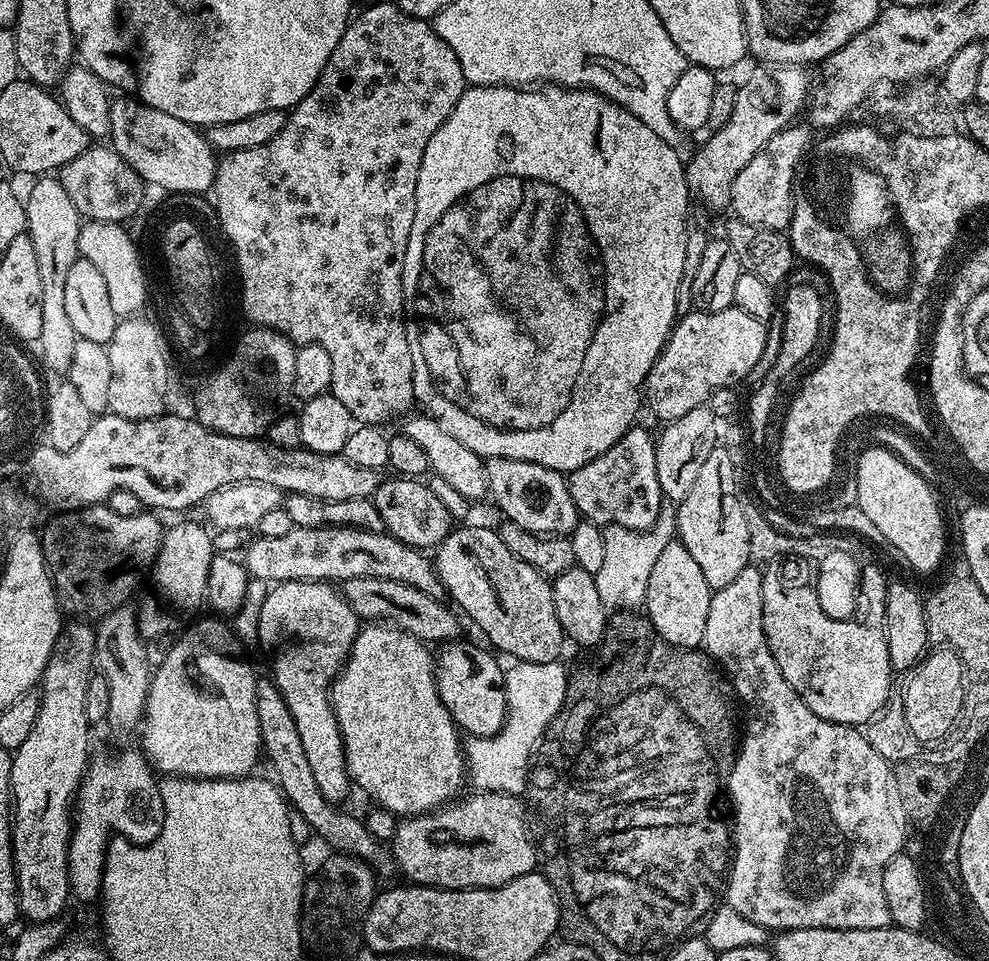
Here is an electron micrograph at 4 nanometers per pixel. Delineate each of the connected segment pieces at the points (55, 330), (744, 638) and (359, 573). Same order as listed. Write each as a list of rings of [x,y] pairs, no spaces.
[[[41,175],[33,184],[36,185],[29,190],[28,200],[26,196],[23,205],[26,231],[30,242],[34,242],[34,254],[38,257],[38,274],[42,277],[42,334],[38,347],[45,362],[54,371],[64,374],[70,366],[70,358],[74,358],[74,346],[78,339],[66,314],[66,278],[70,274],[70,266],[74,266],[80,256],[78,234],[82,217],[74,202],[70,202],[70,194],[62,190],[55,175]]]
[[[749,566],[744,568],[742,574],[738,574],[738,578],[734,578],[734,582],[730,582],[728,585],[722,586],[713,591],[712,601],[710,602],[710,614],[706,614],[706,630],[704,631],[704,642],[702,645],[703,651],[707,652],[713,660],[717,661],[719,667],[726,673],[727,679],[730,681],[735,695],[738,697],[739,703],[740,700],[744,703],[744,720],[742,716],[742,739],[738,744],[740,753],[737,754],[736,761],[734,761],[735,756],[731,761],[731,764],[733,763],[732,773],[729,774],[728,780],[726,776],[726,792],[729,792],[729,794],[732,795],[732,804],[736,807],[736,828],[734,824],[734,855],[731,857],[730,871],[726,876],[726,892],[728,888],[728,900],[726,900],[727,907],[738,910],[738,914],[742,914],[742,918],[750,918],[750,922],[754,922],[766,930],[772,930],[772,928],[776,928],[775,930],[787,930],[790,928],[887,928],[892,924],[892,915],[886,906],[886,890],[882,890],[882,874],[886,870],[886,866],[891,863],[895,856],[905,847],[904,843],[900,840],[900,833],[896,821],[893,819],[896,811],[888,809],[891,802],[887,799],[887,785],[885,779],[886,774],[890,769],[889,761],[884,760],[882,754],[878,754],[878,750],[874,750],[874,746],[870,746],[867,735],[865,735],[859,727],[851,724],[835,724],[826,718],[818,718],[818,714],[814,714],[814,710],[810,710],[810,706],[806,706],[806,702],[802,702],[802,698],[794,690],[794,686],[790,686],[790,682],[786,682],[786,678],[782,678],[782,670],[778,670],[778,662],[774,662],[774,654],[770,654],[770,646],[766,642],[764,623],[762,622],[762,582],[764,581],[764,574],[759,567],[756,567],[757,569],[755,567],[756,566]]]
[[[292,527],[290,534],[285,534],[283,538],[266,538],[265,536],[257,535],[256,541],[245,550],[242,555],[242,563],[248,569],[248,575],[253,581],[256,580],[272,580],[268,582],[279,582],[281,580],[318,580],[321,582],[343,582],[350,578],[362,578],[363,576],[373,576],[374,578],[386,578],[394,582],[402,582],[406,586],[414,586],[414,590],[422,590],[426,594],[437,598],[445,595],[444,585],[440,582],[440,576],[436,572],[436,565],[431,559],[428,560],[423,551],[419,548],[412,548],[409,544],[404,544],[400,540],[395,540],[387,532],[371,532],[370,530],[362,530],[361,528],[297,528]]]

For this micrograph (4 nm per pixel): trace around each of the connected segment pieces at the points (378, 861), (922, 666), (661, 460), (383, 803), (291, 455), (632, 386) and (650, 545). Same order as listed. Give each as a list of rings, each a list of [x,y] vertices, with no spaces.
[[[260,678],[256,681],[256,705],[258,706],[258,730],[263,755],[272,763],[271,775],[284,799],[297,812],[306,818],[309,829],[316,832],[332,847],[333,853],[352,856],[372,868],[377,877],[397,875],[396,860],[392,857],[391,847],[385,841],[370,834],[367,823],[348,812],[336,810],[331,801],[325,799],[314,782],[314,770],[306,759],[306,749],[302,747],[302,738],[298,735],[298,726],[294,726],[294,714],[286,706],[278,686],[271,679]]]
[[[938,648],[925,655],[909,678],[912,686],[908,690],[908,698],[900,704],[900,708],[906,712],[914,732],[926,739],[928,744],[935,744],[953,731],[965,706],[967,692],[964,688],[964,666],[951,648]]]
[[[701,406],[690,410],[690,414],[682,414],[682,418],[669,420],[655,437],[656,465],[658,466],[658,486],[664,491],[669,501],[679,502],[694,486],[706,457],[718,443],[718,421],[711,407]]]
[[[368,622],[361,627],[359,634],[356,636],[356,640],[352,643],[352,649],[348,651],[348,659],[344,662],[344,667],[340,669],[339,672],[336,673],[333,682],[332,682],[332,691],[330,693],[330,699],[332,701],[332,709],[334,710],[334,714],[336,715],[336,721],[338,722],[338,726],[340,727],[340,737],[342,738],[342,742],[344,743],[344,753],[346,754],[346,766],[348,767],[348,775],[354,781],[355,787],[356,784],[361,788],[362,791],[365,792],[368,796],[373,796],[374,799],[377,800],[379,807],[383,809],[385,812],[391,812],[393,816],[397,818],[407,818],[410,816],[419,816],[422,812],[431,812],[441,806],[447,805],[449,801],[453,799],[452,796],[456,791],[459,790],[463,784],[466,784],[466,765],[464,762],[464,750],[462,747],[462,736],[458,731],[456,724],[450,718],[450,714],[446,710],[446,706],[442,702],[442,698],[439,694],[436,693],[436,670],[434,667],[434,656],[430,651],[428,653],[429,645],[425,643],[425,641],[420,640],[416,636],[411,636],[409,632],[403,632],[402,629],[395,627],[391,624],[385,624],[383,622]]]
[[[100,414],[93,419],[90,430],[82,437],[82,442],[70,450],[74,462],[74,478],[70,478],[68,486],[74,488],[78,500],[82,500],[82,508],[86,508],[86,500],[96,506],[107,501],[115,491],[132,491],[140,499],[141,505],[152,510],[165,508],[168,512],[180,512],[183,508],[199,505],[214,490],[227,484],[238,482],[267,482],[269,486],[280,489],[287,494],[310,494],[310,498],[322,498],[330,502],[346,502],[346,498],[369,499],[378,490],[382,479],[381,470],[366,470],[366,466],[354,466],[343,454],[323,456],[312,452],[309,448],[283,448],[269,444],[267,439],[251,436],[227,436],[221,432],[212,432],[202,426],[194,418],[188,420],[184,416],[165,414],[153,420],[127,420],[121,416]]]
[[[477,84],[477,85],[475,85],[475,86],[468,86],[468,87],[465,87],[465,89],[464,89],[464,93],[463,93],[463,94],[462,94],[462,98],[458,98],[458,106],[454,106],[454,110],[450,110],[450,118],[446,118],[446,122],[442,122],[442,126],[438,126],[438,130],[434,130],[434,134],[433,134],[433,135],[432,135],[432,137],[431,137],[431,138],[430,138],[430,142],[426,142],[426,154],[422,154],[422,166],[421,166],[421,167],[420,167],[420,169],[419,169],[419,170],[418,170],[418,186],[417,186],[417,187],[416,187],[416,209],[415,209],[415,210],[414,210],[414,226],[413,226],[413,227],[412,227],[412,229],[411,229],[411,230],[410,230],[410,242],[409,242],[409,243],[408,243],[408,245],[407,245],[407,246],[406,246],[406,262],[405,262],[405,263],[404,263],[404,265],[403,265],[403,266],[402,266],[402,286],[403,286],[403,287],[404,287],[404,329],[405,329],[405,330],[406,330],[406,338],[407,338],[407,339],[408,339],[408,341],[409,341],[409,342],[410,342],[410,358],[411,358],[411,359],[412,359],[412,381],[413,381],[413,382],[414,382],[414,394],[415,394],[415,395],[416,395],[416,404],[417,404],[417,405],[419,405],[419,407],[421,407],[421,406],[422,406],[422,407],[424,407],[424,408],[421,408],[421,409],[423,409],[423,411],[424,411],[424,412],[425,412],[425,413],[427,413],[427,415],[429,415],[429,416],[431,416],[431,417],[432,417],[432,419],[433,419],[433,420],[437,420],[437,422],[438,422],[438,423],[439,423],[439,424],[440,424],[440,425],[441,425],[441,426],[442,426],[442,430],[446,430],[446,431],[447,431],[447,432],[449,432],[449,433],[450,433],[450,434],[454,434],[454,438],[458,438],[458,442],[462,442],[462,446],[470,446],[470,450],[474,450],[474,451],[475,451],[475,452],[477,452],[477,454],[479,454],[479,455],[480,455],[480,457],[481,457],[481,458],[487,458],[487,457],[490,457],[490,456],[501,456],[501,457],[502,457],[502,458],[518,458],[518,459],[519,459],[519,460],[521,460],[521,461],[522,461],[522,462],[534,462],[534,463],[535,463],[535,464],[537,464],[537,465],[538,465],[538,466],[546,466],[546,467],[547,467],[547,468],[549,468],[549,469],[550,469],[550,470],[554,470],[554,471],[555,471],[555,472],[563,472],[563,473],[565,473],[565,474],[567,474],[567,473],[569,473],[569,472],[573,472],[573,471],[574,471],[574,469],[576,469],[576,468],[577,468],[577,467],[578,467],[578,466],[586,466],[586,462],[590,462],[590,461],[591,461],[591,460],[593,460],[593,459],[594,459],[594,458],[598,458],[598,454],[602,454],[602,453],[603,453],[603,452],[605,452],[605,451],[606,451],[606,450],[610,450],[610,446],[614,446],[614,442],[618,442],[618,438],[622,438],[622,437],[623,437],[623,436],[624,436],[624,435],[625,435],[625,434],[626,434],[626,433],[628,433],[628,430],[629,430],[629,428],[631,428],[631,427],[633,427],[633,425],[635,425],[635,424],[636,424],[636,423],[637,423],[637,420],[636,420],[636,411],[638,411],[638,410],[639,410],[639,408],[642,408],[642,389],[643,389],[643,386],[644,386],[644,382],[645,382],[645,380],[647,380],[647,379],[648,379],[648,375],[649,375],[649,374],[650,374],[650,370],[651,370],[651,369],[652,369],[652,367],[653,367],[653,366],[654,366],[654,362],[655,362],[655,361],[656,361],[656,360],[657,360],[657,359],[658,359],[658,357],[660,357],[660,351],[662,351],[662,349],[663,349],[663,348],[664,348],[664,344],[665,344],[665,342],[667,342],[667,340],[668,340],[668,336],[669,336],[669,335],[670,335],[670,334],[671,334],[671,333],[672,333],[672,330],[673,330],[673,327],[674,327],[674,325],[675,325],[675,323],[676,323],[676,321],[677,321],[677,319],[678,319],[678,317],[677,317],[677,315],[676,315],[676,299],[677,299],[677,298],[678,298],[678,282],[682,282],[682,266],[683,266],[683,265],[685,265],[685,255],[686,255],[686,230],[687,230],[687,226],[688,226],[688,223],[689,223],[689,221],[690,221],[690,215],[688,215],[688,199],[689,199],[689,200],[690,200],[690,193],[689,193],[689,190],[688,190],[688,177],[687,177],[687,175],[686,175],[686,164],[685,164],[685,161],[684,161],[684,160],[683,160],[683,159],[682,159],[682,160],[681,160],[681,161],[680,161],[680,155],[681,155],[681,153],[680,153],[680,152],[679,152],[679,151],[677,151],[677,149],[674,149],[674,148],[672,148],[672,147],[671,147],[671,146],[669,146],[669,144],[668,144],[668,143],[667,143],[667,142],[665,142],[665,141],[664,141],[664,140],[663,140],[663,139],[662,139],[662,138],[658,138],[658,134],[654,134],[654,130],[650,130],[650,126],[646,126],[646,122],[642,122],[642,121],[640,121],[640,120],[639,120],[639,118],[634,118],[634,114],[630,114],[630,113],[629,113],[629,112],[627,112],[627,110],[625,110],[625,108],[624,108],[624,107],[622,107],[622,106],[621,106],[621,105],[620,105],[620,104],[615,104],[615,103],[614,103],[614,102],[613,102],[613,100],[607,100],[607,98],[606,98],[606,97],[604,97],[604,96],[601,96],[601,95],[600,95],[600,93],[599,93],[599,92],[594,92],[594,91],[591,91],[591,90],[589,90],[589,89],[586,89],[586,88],[562,88],[562,87],[560,87],[560,85],[558,85],[558,84],[549,84],[549,85],[547,85],[547,86],[509,86],[509,85],[507,85],[507,84]]]
[[[665,502],[652,528],[644,532],[628,530],[626,526],[607,525],[601,538],[603,543],[603,563],[595,574],[598,598],[602,598],[605,609],[636,610],[644,604],[646,590],[650,586],[650,573],[654,562],[662,555],[662,550],[676,536],[676,508]]]

